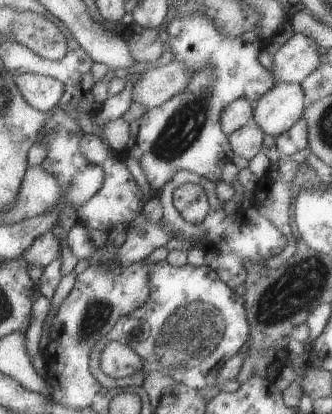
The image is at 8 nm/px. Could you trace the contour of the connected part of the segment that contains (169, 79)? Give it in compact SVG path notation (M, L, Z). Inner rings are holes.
M172 60L165 66L152 66L140 74L131 86L131 100L150 110L180 92L190 77L187 67L178 61Z

